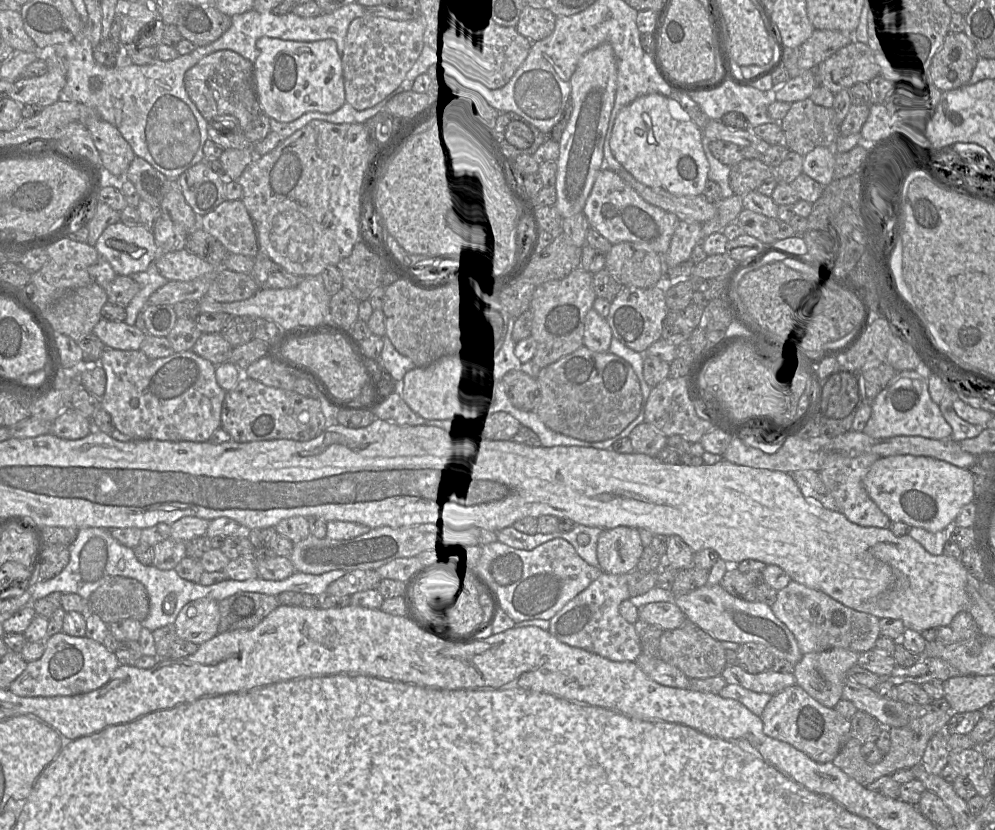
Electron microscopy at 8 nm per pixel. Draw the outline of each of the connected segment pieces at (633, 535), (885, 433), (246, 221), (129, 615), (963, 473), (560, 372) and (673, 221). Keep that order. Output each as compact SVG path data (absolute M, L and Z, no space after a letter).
M618 526L603 529L597 541L597 558L604 573L627 574L636 568L643 552L638 529Z
M915 370L897 371L886 387L871 401L871 408L872 413L863 432L872 438L922 436L945 439L952 435L952 427L930 396L928 379Z
M241 199L223 201L213 211L199 218L199 226L219 240L229 253L242 254L254 258L259 252L254 224Z
M124 576L109 577L87 599L87 614L98 616L107 625L124 619L134 619L142 622L149 614L147 589L134 578Z
M903 454L876 460L865 475L863 485L891 522L902 521L930 532L941 531L955 521L962 507L972 502L974 494L973 474L969 469L933 457Z
M582 345L540 369L536 376L540 401L533 410L552 431L582 441L602 441L622 431L639 414L642 393L632 366L609 351L595 352Z
M602 167L586 199L583 212L590 226L602 234L611 244L627 241L637 248L654 251L664 256L680 219L645 201L617 172Z

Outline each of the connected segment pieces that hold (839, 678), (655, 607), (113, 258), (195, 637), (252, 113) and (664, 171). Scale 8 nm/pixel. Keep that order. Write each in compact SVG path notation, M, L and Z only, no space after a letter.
M844 648L804 654L795 665L796 684L825 707L833 708L842 698L849 669L859 653Z
M652 602L638 608L638 619L650 625L658 625L664 631L683 625L685 614L674 602Z
M121 221L111 224L94 247L100 258L110 263L116 275L143 272L158 257L153 232L141 224L129 226Z
M202 598L186 604L174 622L177 636L197 645L216 636L220 622L218 603Z
M219 50L204 56L184 76L186 91L201 115L210 122L218 115L236 117L244 132L263 113L254 76L254 64L232 50Z
M647 94L638 97L617 114L610 149L616 160L642 184L675 196L699 196L709 172L709 162L702 146L702 129L692 120L675 119L673 111L684 109L667 96Z

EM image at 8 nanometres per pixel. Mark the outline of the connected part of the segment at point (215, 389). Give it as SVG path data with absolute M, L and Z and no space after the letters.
M106 348L98 363L106 373L106 389L100 399L101 407L111 415L115 428L130 439L207 442L214 431L221 427L222 405L227 392L216 380L216 365L192 350L150 358L140 349Z

